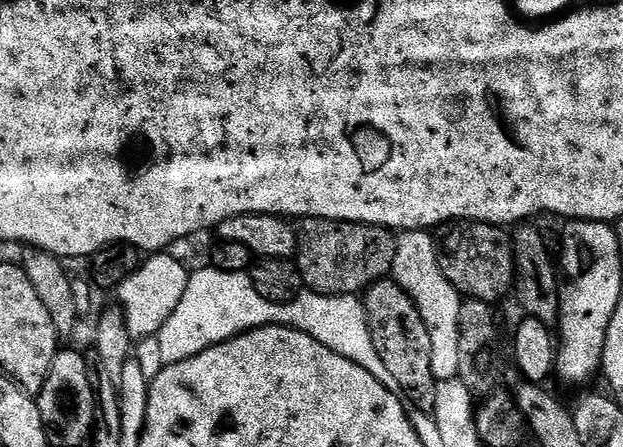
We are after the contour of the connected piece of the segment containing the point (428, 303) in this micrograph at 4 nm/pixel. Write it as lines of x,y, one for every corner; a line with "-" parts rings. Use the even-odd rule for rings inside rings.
426,229
405,231
396,235
395,262
392,263
392,279
407,290
416,308
428,326
431,336
431,372
438,380
454,380
459,370
459,306
462,295
447,281
438,264
434,235

